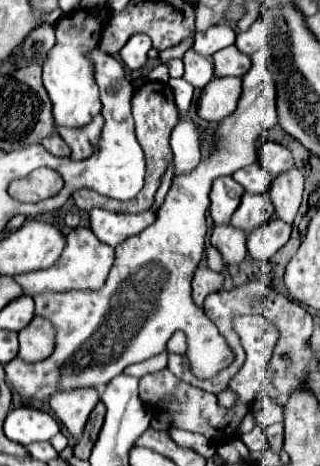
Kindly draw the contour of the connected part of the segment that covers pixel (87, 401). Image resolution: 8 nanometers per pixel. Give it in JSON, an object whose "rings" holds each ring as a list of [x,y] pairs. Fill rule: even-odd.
{"rings":[[[62,390],[62,394],[54,394],[50,398],[50,408],[58,416],[58,420],[68,428],[68,432],[76,438],[82,436],[84,424],[98,404],[98,390]]]}

